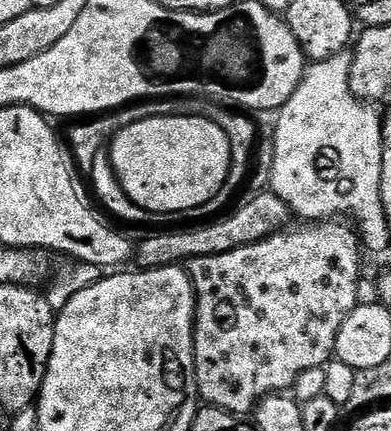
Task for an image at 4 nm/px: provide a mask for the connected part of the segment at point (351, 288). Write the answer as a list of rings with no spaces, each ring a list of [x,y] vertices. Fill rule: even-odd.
[[[341,223],[330,224],[333,225],[330,229],[305,227],[309,229],[301,229],[298,233],[293,233],[294,231],[277,233],[276,236],[269,237],[265,241],[236,249],[230,253],[224,253],[218,257],[189,258],[187,272],[193,284],[193,292],[197,295],[197,316],[193,323],[193,358],[197,364],[197,392],[200,400],[206,406],[222,409],[228,413],[249,415],[270,394],[284,394],[286,391],[292,390],[301,373],[329,365],[337,347],[339,327],[343,323],[343,319],[347,319],[351,310],[358,306],[357,285],[361,282],[363,276],[360,253],[360,249],[363,249],[362,242],[359,240],[358,234],[356,237],[347,226],[337,224]],[[217,365],[245,365],[245,369],[241,369],[241,373],[221,373],[221,369],[217,369]]]

